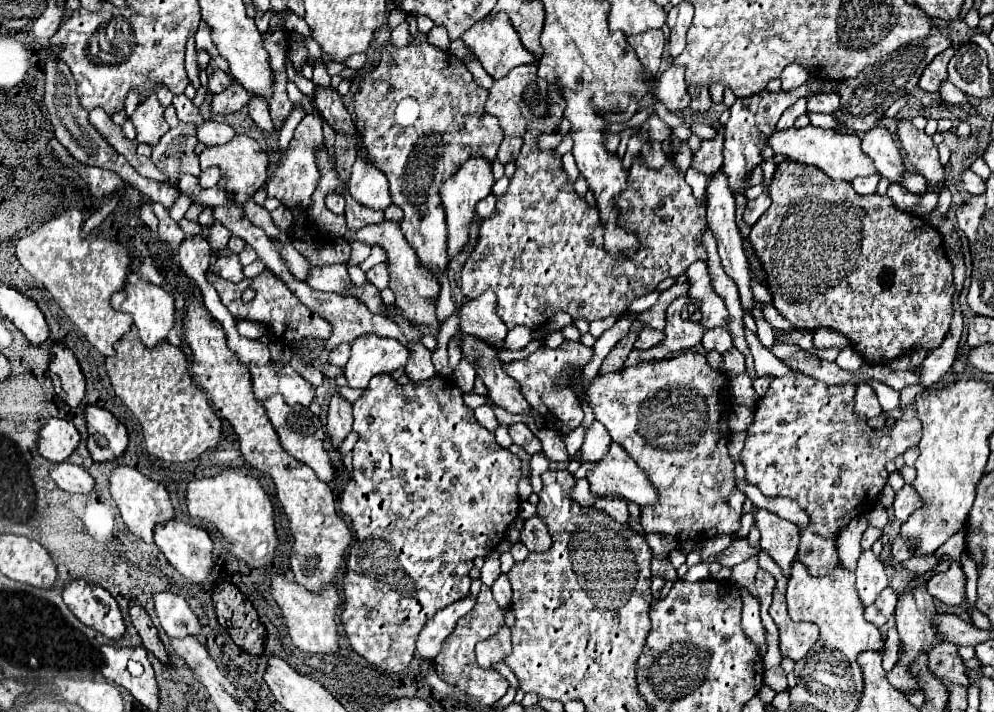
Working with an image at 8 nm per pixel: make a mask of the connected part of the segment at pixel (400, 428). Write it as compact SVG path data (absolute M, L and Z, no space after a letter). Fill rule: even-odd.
M375 376L365 388L363 396L353 404L353 418L355 418L353 430L359 434L359 440L353 448L353 476L341 494L341 514L349 516L351 520L351 526L355 530L355 544L351 546L347 554L347 568L343 576L345 596L343 596L341 622L343 622L351 648L359 656L363 656L369 664L379 666L387 672L403 672L413 658L415 642L421 628L437 610L469 596L469 586L471 586L469 570L473 568L473 560L477 556L491 554L497 548L497 544L505 538L505 532L509 530L513 520L517 518L519 504L521 504L519 494L517 494L517 482L521 476L521 460L509 450L503 450L495 442L495 436L487 428L479 426L479 422L473 416L473 410L465 406L463 402L463 392L451 380L443 380L441 376L433 376L421 384L407 382L405 386L399 386L391 376Z

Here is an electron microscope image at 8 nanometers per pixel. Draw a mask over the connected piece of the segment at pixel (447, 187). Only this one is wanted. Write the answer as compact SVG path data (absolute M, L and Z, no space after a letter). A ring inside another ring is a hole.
M471 156L449 180L445 180L445 184L441 186L441 204L445 210L445 220L447 220L447 252L449 258L453 258L455 254L459 254L463 250L463 246L467 244L467 234L469 234L469 226L473 222L473 214L475 214L475 206L479 200L483 200L485 196L491 194L491 186L495 184L495 178L491 174L491 164L483 158L483 156Z

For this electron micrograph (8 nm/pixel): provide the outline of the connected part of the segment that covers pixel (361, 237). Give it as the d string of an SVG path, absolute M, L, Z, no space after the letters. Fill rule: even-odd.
M383 220L379 224L369 224L369 226L361 228L361 232L355 232L353 236L347 234L347 238L369 244L369 246L381 246L385 250L385 254L387 254L385 262L389 264L389 288L397 296L397 308L403 312L403 316L411 324L437 336L439 322L435 318L435 296L439 294L441 286L437 280L433 280L431 276L425 276L425 272L421 272L421 268L417 268L417 256L413 256L413 248L409 248L409 242L405 240L399 224Z

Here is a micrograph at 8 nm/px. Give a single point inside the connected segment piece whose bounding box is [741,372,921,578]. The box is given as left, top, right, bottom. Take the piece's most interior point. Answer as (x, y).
(805, 443)

